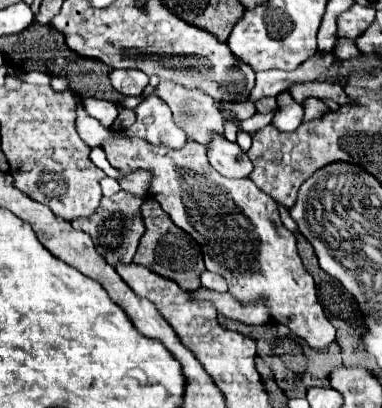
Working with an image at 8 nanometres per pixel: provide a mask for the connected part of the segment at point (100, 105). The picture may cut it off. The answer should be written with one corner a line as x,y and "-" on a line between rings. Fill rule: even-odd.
83,98
83,110
97,118
103,126
111,128
113,120
117,118
117,106
109,100
99,100
99,98

